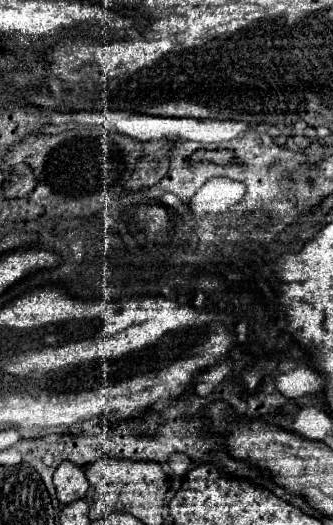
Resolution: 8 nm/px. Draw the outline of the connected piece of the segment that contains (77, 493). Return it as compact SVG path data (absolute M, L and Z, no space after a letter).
M61 462L53 474L53 484L57 490L57 498L63 504L69 504L73 500L79 500L85 496L89 484L79 466L73 462Z

